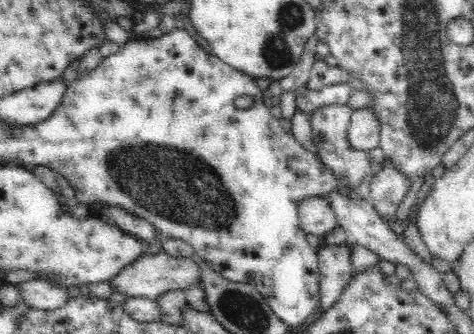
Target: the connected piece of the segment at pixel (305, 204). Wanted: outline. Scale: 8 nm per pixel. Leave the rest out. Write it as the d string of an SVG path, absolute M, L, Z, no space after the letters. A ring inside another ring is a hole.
M324 194L308 196L298 204L301 228L320 239L337 226L337 219Z

